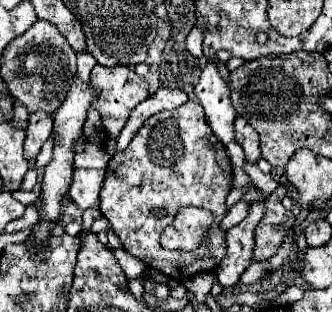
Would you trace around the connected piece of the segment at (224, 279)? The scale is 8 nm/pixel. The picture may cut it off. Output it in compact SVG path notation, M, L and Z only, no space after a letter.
M252 204L252 210L248 212L248 218L240 222L240 226L234 226L226 234L226 246L228 252L224 256L224 262L216 268L216 278L224 288L230 288L238 282L242 272L252 264L252 246L254 246L254 230L264 214L264 204Z

